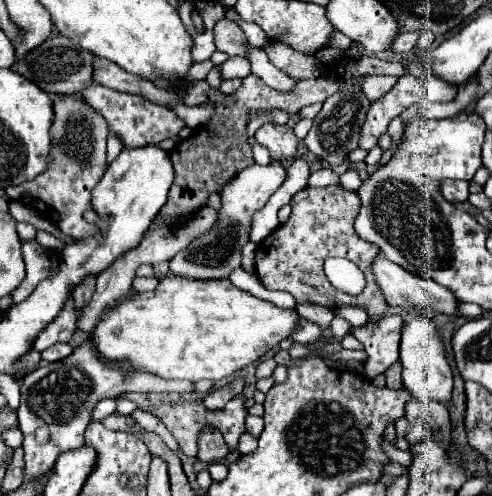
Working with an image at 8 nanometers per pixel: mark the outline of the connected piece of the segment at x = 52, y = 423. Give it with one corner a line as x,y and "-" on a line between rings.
86,342
68,358
46,364
28,372
20,382
22,402
18,408
18,428
24,434
26,480
38,478
52,468
60,452
84,446
84,430
90,424
94,406
104,398
118,398
124,392
194,392
194,384
186,380
164,380
148,372
132,372
124,376
120,370
102,364

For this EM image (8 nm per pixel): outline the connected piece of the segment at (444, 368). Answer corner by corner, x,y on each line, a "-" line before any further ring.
422,314
406,322
400,342
400,362
402,362
402,384
420,402
440,402
446,404
452,396
452,370
444,356
444,346
436,336
436,326

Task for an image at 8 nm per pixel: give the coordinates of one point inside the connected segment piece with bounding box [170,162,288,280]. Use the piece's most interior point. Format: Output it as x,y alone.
248,192

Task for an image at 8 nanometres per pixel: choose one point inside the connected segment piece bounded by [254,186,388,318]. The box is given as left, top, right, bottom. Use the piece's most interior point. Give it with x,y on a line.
321,225

